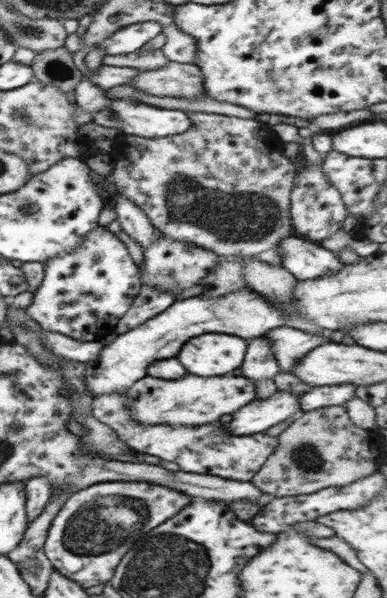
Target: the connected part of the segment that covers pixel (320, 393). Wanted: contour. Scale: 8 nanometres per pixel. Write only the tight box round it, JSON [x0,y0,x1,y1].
[300,384,355,412]

